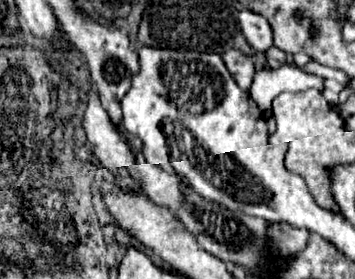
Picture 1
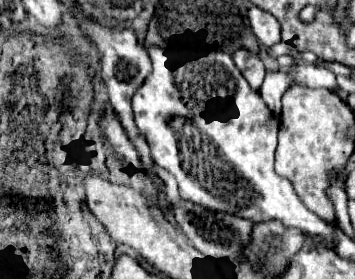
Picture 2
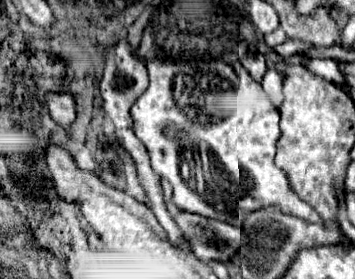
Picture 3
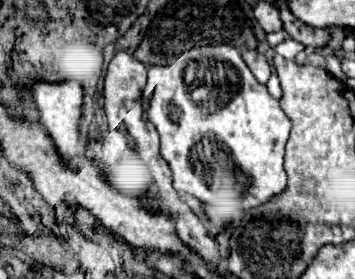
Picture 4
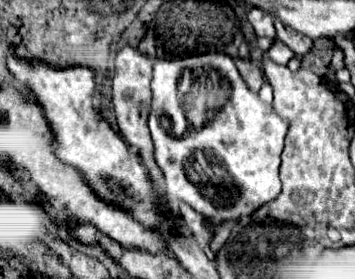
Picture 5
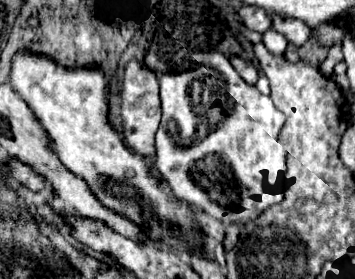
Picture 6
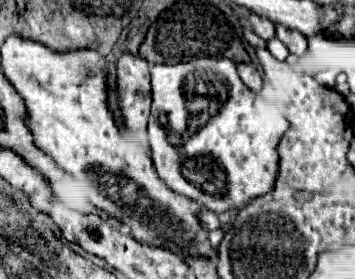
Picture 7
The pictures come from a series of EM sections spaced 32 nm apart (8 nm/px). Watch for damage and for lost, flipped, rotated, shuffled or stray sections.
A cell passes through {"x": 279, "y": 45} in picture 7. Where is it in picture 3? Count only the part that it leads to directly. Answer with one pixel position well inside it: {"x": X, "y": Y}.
{"x": 287, "y": 50}

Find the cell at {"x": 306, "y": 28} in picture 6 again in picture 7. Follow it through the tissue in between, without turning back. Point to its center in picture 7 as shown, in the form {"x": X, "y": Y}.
{"x": 298, "y": 44}

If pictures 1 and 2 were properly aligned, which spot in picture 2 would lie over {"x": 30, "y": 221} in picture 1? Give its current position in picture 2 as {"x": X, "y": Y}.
{"x": 20, "y": 223}

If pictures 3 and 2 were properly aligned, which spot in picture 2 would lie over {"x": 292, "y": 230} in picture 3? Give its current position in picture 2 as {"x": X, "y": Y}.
{"x": 294, "y": 237}

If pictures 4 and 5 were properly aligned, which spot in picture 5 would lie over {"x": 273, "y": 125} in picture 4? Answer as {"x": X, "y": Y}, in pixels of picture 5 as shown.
{"x": 266, "y": 133}

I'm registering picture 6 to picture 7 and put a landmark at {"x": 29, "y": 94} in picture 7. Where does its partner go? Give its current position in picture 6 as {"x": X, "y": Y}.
{"x": 31, "y": 102}

